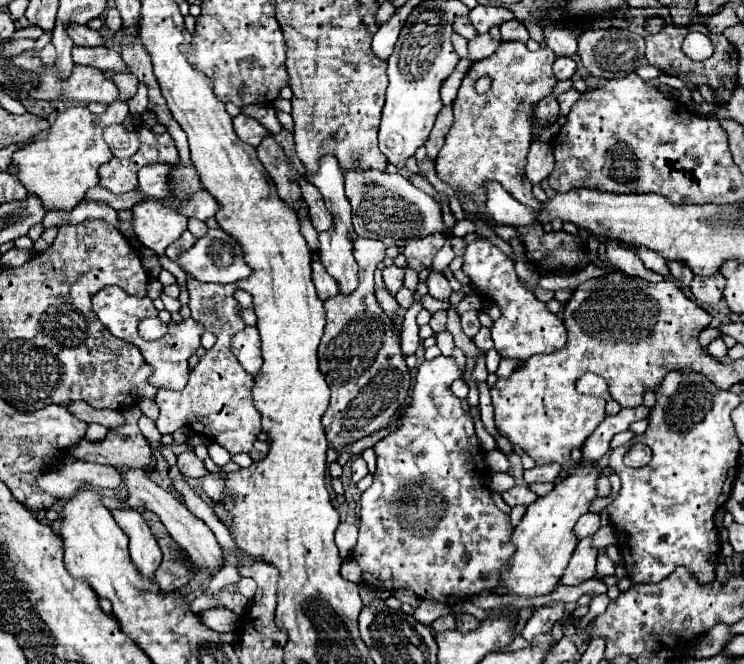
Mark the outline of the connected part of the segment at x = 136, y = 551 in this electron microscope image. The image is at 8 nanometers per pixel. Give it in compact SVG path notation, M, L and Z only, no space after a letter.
M113 510L117 526L131 540L131 562L143 580L153 580L161 564L161 548L139 510Z

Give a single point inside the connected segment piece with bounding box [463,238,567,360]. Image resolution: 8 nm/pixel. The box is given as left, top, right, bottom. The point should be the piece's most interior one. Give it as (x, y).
(526, 327)

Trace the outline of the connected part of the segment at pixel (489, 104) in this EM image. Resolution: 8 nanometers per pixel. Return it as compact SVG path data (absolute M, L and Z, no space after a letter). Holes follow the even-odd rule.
M501 42L497 52L471 66L461 82L459 94L453 102L455 122L447 132L445 144L435 160L437 176L455 188L465 188L479 198L483 196L483 182L497 180L521 204L537 210L541 204L531 194L531 184L525 180L525 160L531 146L531 114L535 102L549 96L557 78L551 70L555 54L541 46L531 52L521 42ZM503 66L503 69L499 69ZM489 74L493 86L487 94L477 94L473 84L479 76Z

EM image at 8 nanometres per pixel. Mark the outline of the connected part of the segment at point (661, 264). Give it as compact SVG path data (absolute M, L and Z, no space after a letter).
M637 248L637 252L639 252L639 258L643 260L645 268L649 268L661 276L669 276L669 266L667 266L667 260L663 256L659 256L647 248Z

